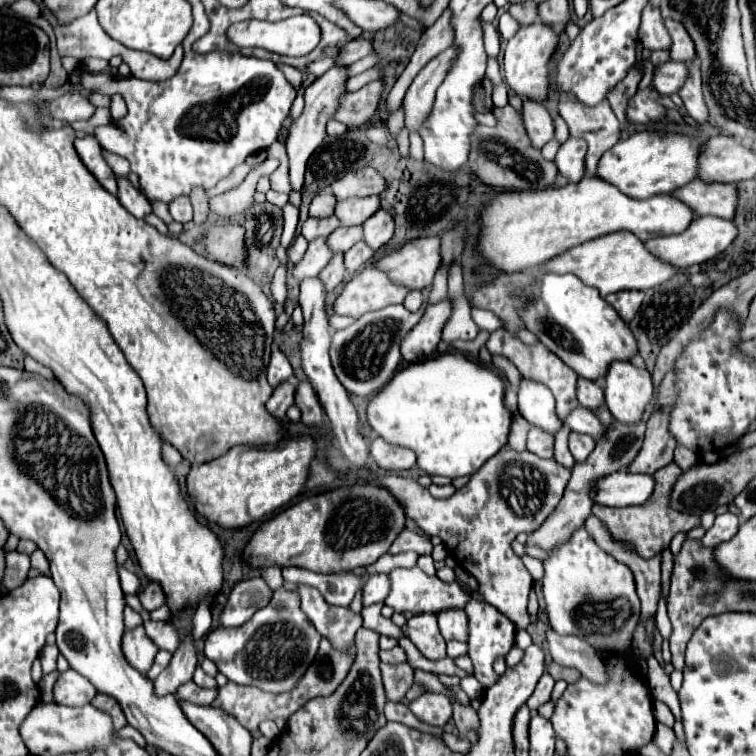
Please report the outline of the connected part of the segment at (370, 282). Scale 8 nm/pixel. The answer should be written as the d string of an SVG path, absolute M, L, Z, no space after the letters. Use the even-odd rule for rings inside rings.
M366 267L346 283L344 291L336 297L332 311L338 315L360 317L368 311L384 309L392 303L402 303L406 295L406 287L394 285L382 271Z

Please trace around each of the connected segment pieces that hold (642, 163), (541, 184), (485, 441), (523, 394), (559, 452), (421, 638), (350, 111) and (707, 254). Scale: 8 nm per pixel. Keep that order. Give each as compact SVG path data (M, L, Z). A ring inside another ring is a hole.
M640 131L624 141L618 141L610 151L606 151L606 155L602 155L596 177L602 177L602 181L618 187L624 195L632 199L646 199L658 193L670 193L696 179L702 147L704 141L698 137Z
M512 105L506 107L494 107L492 113L496 115L496 125L486 127L478 125L474 131L474 139L470 141L470 169L472 173L490 187L502 187L502 189L546 189L554 185L558 177L558 169L554 167L554 161L546 161L536 149L524 129L522 123L522 111L516 111Z
M462 353L434 355L400 369L366 407L366 419L372 431L390 445L406 447L416 453L418 467L428 475L464 477L476 473L508 439L512 413L504 407L504 379L492 367L468 359Z
M522 379L518 391L518 409L528 423L542 427L544 431L556 433L562 427L562 421L554 411L554 395L540 383Z
M564 425L564 427L558 431L558 435L556 435L554 459L556 459L560 465L572 469L572 465L574 465L574 457L570 455L570 449L568 449L568 435L570 435L570 427Z
M422 613L422 615L410 617L406 633L424 657L432 661L446 657L446 641L438 631L438 619L434 619L434 615Z
M372 81L354 93L342 95L340 109L334 115L334 119L352 127L360 127L368 123L378 109L382 93L384 93L384 81Z
M696 217L694 223L690 223L690 227L678 235L664 235L658 239L650 239L644 243L644 247L654 253L654 257L674 265L674 267L690 267L694 263L704 263L712 257L716 257L720 251L724 251L736 237L738 229L734 227L732 221L728 219L720 219L720 217Z

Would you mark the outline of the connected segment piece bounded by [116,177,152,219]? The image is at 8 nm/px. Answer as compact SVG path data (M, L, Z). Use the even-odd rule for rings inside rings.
M116 177L116 183L118 183L118 201L126 207L126 211L130 211L138 219L144 219L144 215L152 213L148 199L142 195L142 191L132 187L128 177Z

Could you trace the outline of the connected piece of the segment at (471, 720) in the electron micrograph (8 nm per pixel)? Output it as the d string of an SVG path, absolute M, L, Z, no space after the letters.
M456 701L454 703L454 721L456 721L456 727L458 727L458 733L460 737L468 739L470 743L476 743L478 735L476 735L476 729L478 729L478 715L472 707L464 707Z

